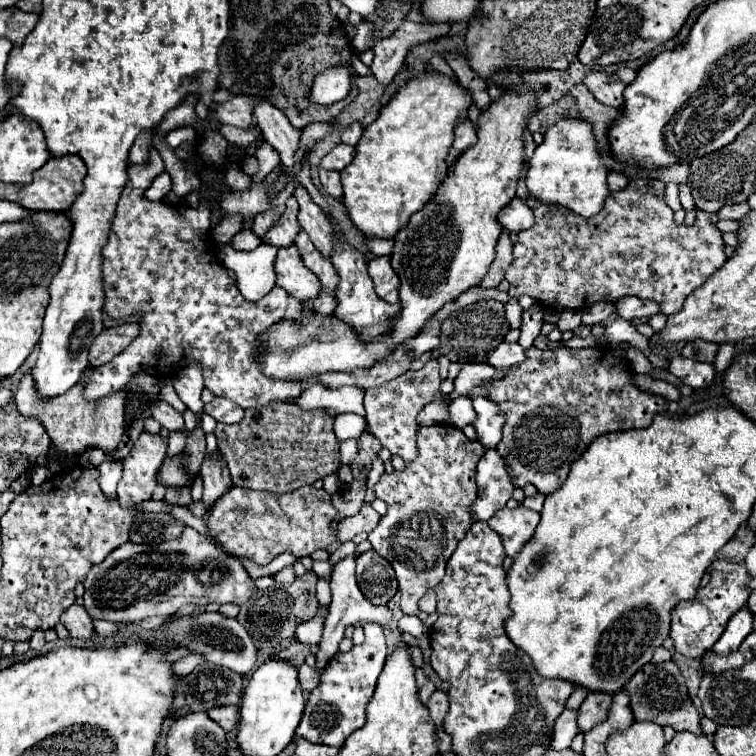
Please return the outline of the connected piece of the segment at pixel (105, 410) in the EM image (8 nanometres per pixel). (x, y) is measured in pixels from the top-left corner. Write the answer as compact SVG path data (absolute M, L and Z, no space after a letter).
M26 373L14 393L14 399L18 413L22 413L24 417L36 417L44 425L46 433L50 435L50 443L58 453L72 457L84 453L86 449L102 449L110 461L120 461L116 457L116 451L120 449L124 435L124 399L126 393L130 391L138 391L136 379L124 391L112 393L96 403L84 401L82 385L74 385L68 393L52 397L52 401L36 401L36 391L32 389L32 377L30 373Z

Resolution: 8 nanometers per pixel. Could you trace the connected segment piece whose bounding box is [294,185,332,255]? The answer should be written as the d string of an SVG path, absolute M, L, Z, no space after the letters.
M302 185L296 187L294 197L300 203L300 213L298 213L300 227L310 235L312 243L316 245L316 249L320 249L320 253L330 255L332 253L332 225L328 225L328 219L324 217L324 213L320 213L320 209L316 209L312 199L308 197L308 191Z

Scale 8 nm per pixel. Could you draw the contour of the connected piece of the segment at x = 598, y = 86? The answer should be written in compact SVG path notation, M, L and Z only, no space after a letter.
M590 71L586 73L582 83L596 97L596 101L616 107L616 109L622 107L622 93L626 85L618 79L618 75L606 73L606 71Z

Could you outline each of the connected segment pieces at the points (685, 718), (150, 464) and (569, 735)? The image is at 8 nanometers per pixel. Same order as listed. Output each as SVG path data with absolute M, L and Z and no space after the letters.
M664 661L658 665L654 665L654 663L644 665L626 683L624 689L630 697L630 709L632 709L636 721L652 721L652 723L658 723L660 727L670 725L674 731L690 731L694 735L702 735L698 711L694 709L694 705L688 697L684 677L680 675L680 669L676 667L674 661Z
M144 431L136 443L134 451L124 457L124 475L118 483L118 503L138 505L152 497L156 487L156 473L166 455L168 443L147 431Z
M562 711L562 715L554 721L554 731L552 731L552 739L550 739L550 749L556 749L556 751L562 751L562 749L568 749L574 735L578 733L576 729L576 713L578 711Z

